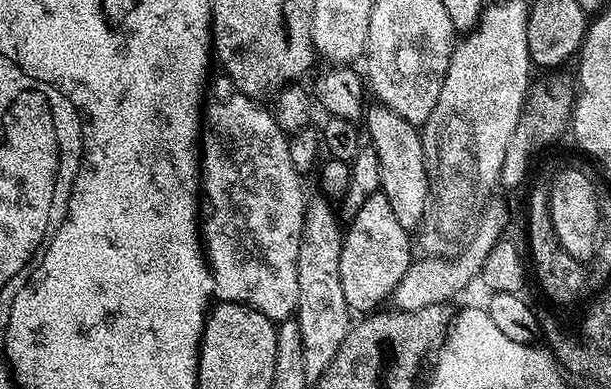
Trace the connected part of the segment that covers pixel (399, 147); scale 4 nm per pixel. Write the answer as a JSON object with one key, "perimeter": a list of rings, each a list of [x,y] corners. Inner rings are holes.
{"perimeter":[[[380,102],[373,103],[365,112],[365,136],[377,150],[377,158],[381,162],[381,182],[379,187],[389,198],[389,206],[393,206],[393,214],[401,226],[408,230],[420,223],[422,214],[429,203],[429,181],[427,179],[427,163],[423,161],[423,138],[420,129],[410,124],[401,115],[395,113]]]}

